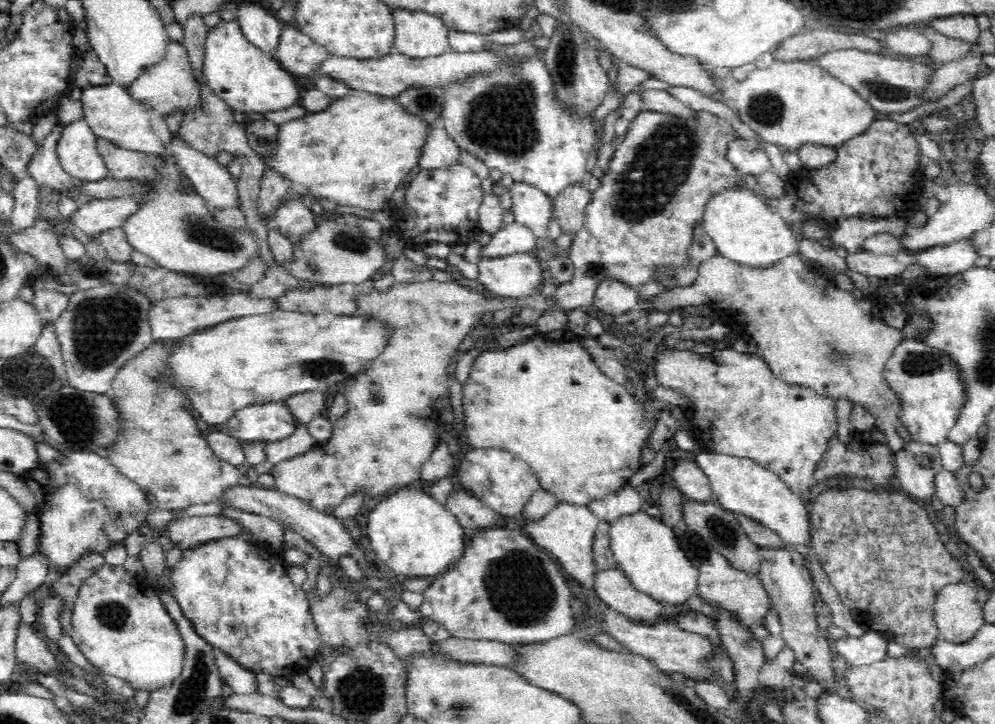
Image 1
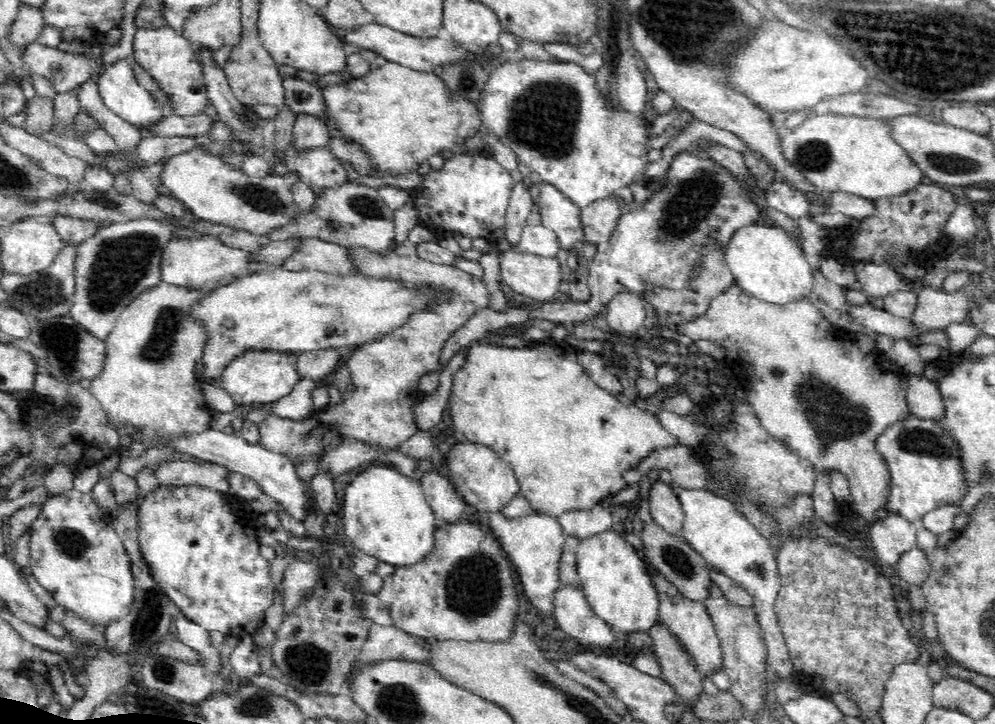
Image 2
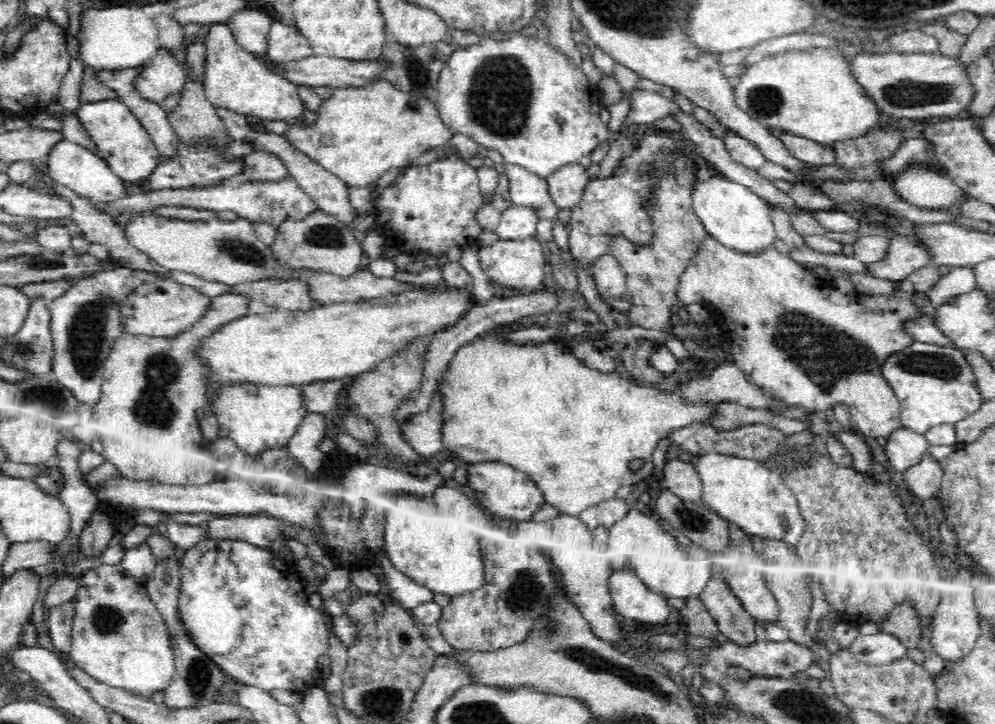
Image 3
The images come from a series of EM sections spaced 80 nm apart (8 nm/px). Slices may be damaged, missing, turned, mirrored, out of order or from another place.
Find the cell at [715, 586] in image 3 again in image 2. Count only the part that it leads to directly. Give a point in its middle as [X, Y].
[678, 668]

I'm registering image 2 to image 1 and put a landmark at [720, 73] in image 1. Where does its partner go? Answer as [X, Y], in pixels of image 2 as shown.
[768, 118]

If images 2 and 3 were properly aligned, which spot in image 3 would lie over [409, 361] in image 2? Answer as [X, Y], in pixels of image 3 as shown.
[403, 383]

